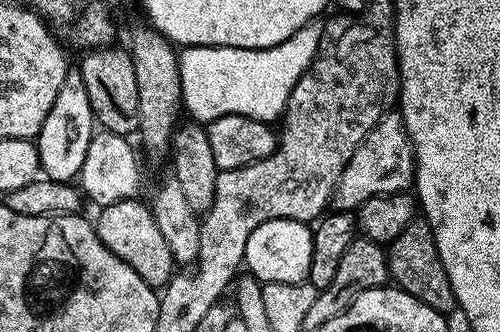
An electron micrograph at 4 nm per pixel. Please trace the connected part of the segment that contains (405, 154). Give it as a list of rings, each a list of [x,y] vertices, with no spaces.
[[[388,110],[373,125],[373,129],[361,141],[335,187],[333,207],[336,211],[354,212],[369,197],[388,195],[394,191],[407,191],[415,181],[415,147],[403,124],[403,116],[398,110]]]

